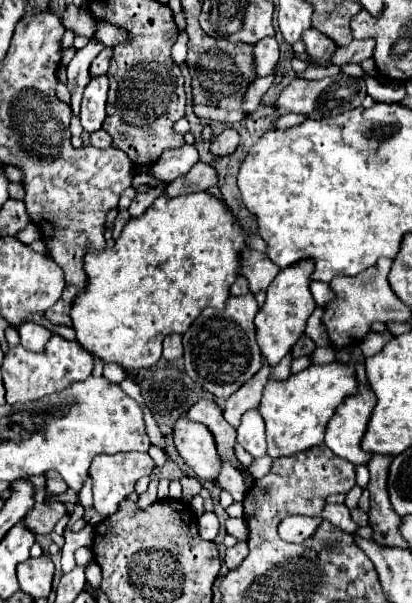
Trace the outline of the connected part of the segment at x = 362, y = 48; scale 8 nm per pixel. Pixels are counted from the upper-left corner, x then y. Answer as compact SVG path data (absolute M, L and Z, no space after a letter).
M353 39L347 47L337 47L335 53L331 55L333 65L345 65L345 63L361 63L373 55L373 39L363 39L357 41Z

